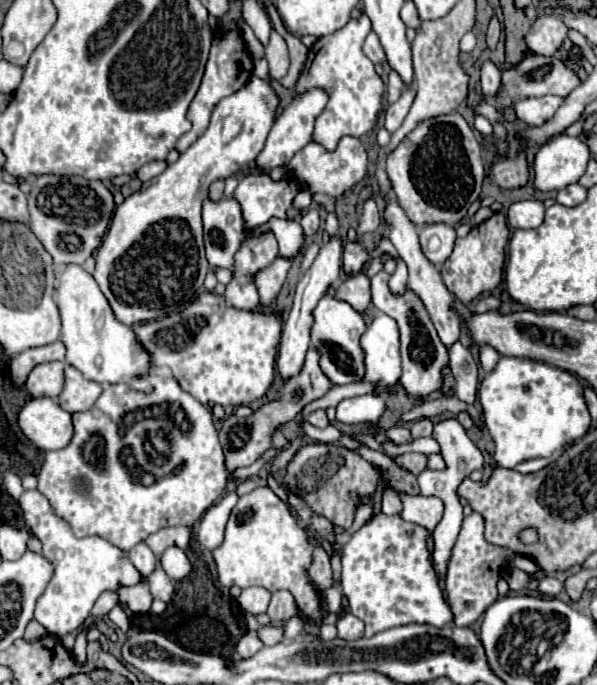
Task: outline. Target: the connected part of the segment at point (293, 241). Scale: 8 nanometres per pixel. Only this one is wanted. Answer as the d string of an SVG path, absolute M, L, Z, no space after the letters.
M270 218L266 224L256 228L258 234L272 232L278 240L278 258L294 260L304 252L306 236L298 220L292 218Z

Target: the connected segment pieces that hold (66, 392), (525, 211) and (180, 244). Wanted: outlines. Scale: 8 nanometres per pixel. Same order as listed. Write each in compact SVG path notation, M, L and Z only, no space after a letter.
M66 364L66 384L64 384L62 394L58 396L58 402L66 412L76 414L76 412L90 410L100 394L102 394L100 384L82 378L78 370Z
M536 200L516 202L508 210L508 224L516 228L538 228L544 222L544 204Z
M256 76L250 78L250 82L234 92L228 98L222 98L214 112L208 130L174 162L170 164L156 180L144 182L144 186L134 192L130 198L126 198L120 206L116 206L112 224L102 240L102 246L94 254L96 258L96 270L94 280L98 282L102 294L108 298L116 318L128 326L156 320L174 312L184 310L202 290L208 266L206 256L202 254L202 202L208 196L208 186L216 180L226 180L232 174L244 174L246 166L254 162L254 158L260 154L266 136L274 124L274 114L278 106L278 94L272 90L272 86Z

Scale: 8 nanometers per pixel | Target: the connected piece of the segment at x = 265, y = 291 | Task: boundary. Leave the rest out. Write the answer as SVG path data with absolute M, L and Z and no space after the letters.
M274 260L268 268L258 270L252 276L252 282L256 284L259 293L260 308L267 308L272 304L272 300L276 298L276 294L280 292L284 280L286 280L286 272L290 270L292 262L282 262L282 260Z

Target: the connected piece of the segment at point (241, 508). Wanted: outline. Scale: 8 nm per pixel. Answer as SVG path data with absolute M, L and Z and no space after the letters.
M258 486L252 492L240 496L232 508L224 542L214 550L214 562L218 570L218 582L226 588L262 586L268 592L288 590L300 610L300 618L310 624L320 624L326 616L320 590L312 584L308 568L312 564L312 552L316 542L306 534L306 528L290 514L288 504L278 498L270 486Z

